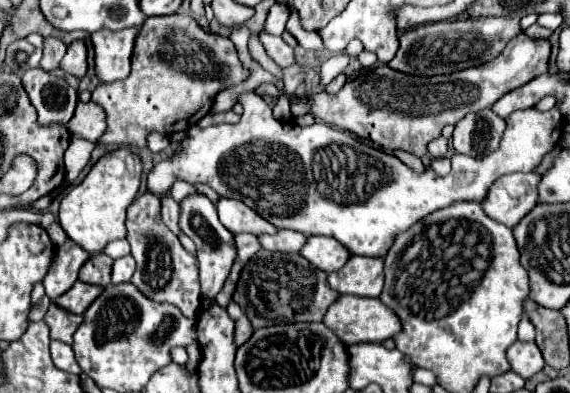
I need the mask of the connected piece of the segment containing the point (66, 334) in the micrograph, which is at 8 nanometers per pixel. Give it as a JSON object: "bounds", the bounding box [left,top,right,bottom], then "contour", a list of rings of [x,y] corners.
{"bounds":[43,305,83,345],"contour":[[[49,305],[49,311],[47,311],[47,315],[45,315],[43,321],[47,323],[47,327],[51,331],[49,333],[51,339],[71,345],[71,335],[75,333],[75,329],[83,321],[83,317],[67,313],[63,309],[57,309],[57,305]]]}

